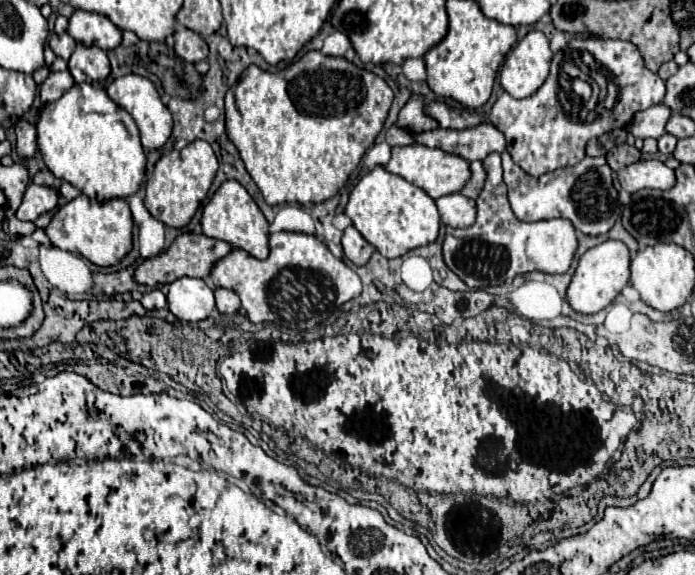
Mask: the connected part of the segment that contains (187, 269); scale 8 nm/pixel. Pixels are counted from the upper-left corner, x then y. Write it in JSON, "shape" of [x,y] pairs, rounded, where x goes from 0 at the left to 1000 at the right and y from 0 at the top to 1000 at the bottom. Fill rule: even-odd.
{"shape":[[[262,405],[250,416],[250,423],[233,437],[230,443],[224,447],[216,447],[216,450],[207,450],[196,475],[193,475],[193,485],[204,496],[213,496],[213,499],[227,499],[227,496],[239,496],[239,492],[247,492],[259,482],[288,482],[288,485],[296,485],[305,471],[305,464],[319,450],[325,447],[328,440],[334,437],[331,423],[325,419],[317,419],[317,416],[305,416],[305,412],[296,412],[296,409],[282,409],[282,405]]]}

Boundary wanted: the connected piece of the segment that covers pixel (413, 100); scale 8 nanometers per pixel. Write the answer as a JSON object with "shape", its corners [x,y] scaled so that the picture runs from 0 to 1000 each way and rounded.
{"shape":[[[590,165],[587,179],[576,190],[576,200],[573,200],[573,210],[570,217],[593,235],[601,235],[601,231],[610,231],[610,228],[622,228],[622,224],[630,224],[630,210],[622,207],[619,200],[613,200],[613,179],[607,176],[604,165]]]}

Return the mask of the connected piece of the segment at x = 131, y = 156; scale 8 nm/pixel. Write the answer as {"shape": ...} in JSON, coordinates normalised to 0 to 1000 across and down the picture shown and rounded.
{"shape":[[[121,144],[98,155],[83,176],[63,183],[55,210],[55,259],[78,308],[98,315],[141,353],[193,339],[210,297],[210,270],[201,252],[199,221],[176,186],[158,176],[141,148]]]}

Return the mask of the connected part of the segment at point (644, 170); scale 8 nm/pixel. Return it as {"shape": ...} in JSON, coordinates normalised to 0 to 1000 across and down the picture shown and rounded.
{"shape":[[[932,277],[932,280],[918,280],[895,297],[889,297],[889,311],[898,332],[915,336],[921,329],[964,329],[973,318],[970,294],[958,290],[947,277]]]}

